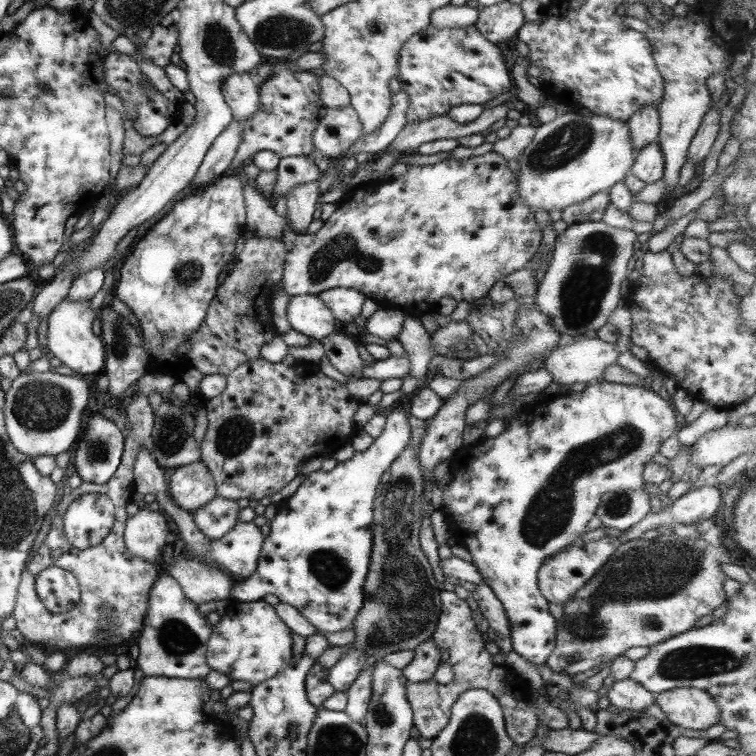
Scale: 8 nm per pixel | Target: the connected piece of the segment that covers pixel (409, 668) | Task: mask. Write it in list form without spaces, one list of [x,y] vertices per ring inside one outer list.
[[[430,639],[413,650],[411,662],[401,670],[401,675],[406,678],[409,685],[431,684],[431,676],[440,664],[440,654],[437,646],[429,641]]]

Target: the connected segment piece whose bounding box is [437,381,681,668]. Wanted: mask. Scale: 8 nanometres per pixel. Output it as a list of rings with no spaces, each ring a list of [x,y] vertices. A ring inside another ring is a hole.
[[[600,381],[597,384],[574,388],[571,392],[555,396],[550,402],[539,401],[528,407],[524,407],[516,413],[510,413],[503,417],[505,429],[495,437],[481,438],[474,444],[463,446],[457,451],[450,461],[451,474],[447,478],[446,487],[441,495],[441,505],[439,510],[446,520],[450,538],[459,546],[464,546],[471,555],[470,563],[476,567],[481,575],[481,580],[491,588],[491,593],[499,600],[502,605],[503,615],[507,618],[508,630],[510,632],[510,642],[512,651],[517,653],[528,663],[536,668],[544,665],[545,660],[554,650],[555,624],[553,616],[549,614],[548,603],[541,596],[538,589],[538,568],[544,560],[551,557],[555,552],[561,550],[571,542],[576,541],[587,532],[585,525],[596,511],[601,496],[606,492],[614,490],[639,490],[643,486],[641,480],[641,469],[646,462],[657,452],[659,445],[665,438],[675,434],[680,426],[678,418],[669,400],[663,400],[649,388],[637,386],[635,384],[613,384]]]

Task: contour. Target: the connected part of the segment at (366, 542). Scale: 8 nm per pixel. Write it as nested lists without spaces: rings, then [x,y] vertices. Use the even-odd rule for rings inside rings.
[[[393,410],[386,416],[386,421],[381,431],[381,434],[373,439],[370,446],[362,452],[353,451],[352,456],[344,461],[339,461],[336,465],[329,470],[329,472],[323,472],[318,469],[310,472],[303,480],[295,492],[293,492],[285,500],[279,502],[276,505],[276,513],[268,523],[269,533],[264,537],[259,558],[257,558],[255,572],[245,579],[234,579],[231,591],[229,592],[229,601],[238,604],[256,604],[261,603],[263,597],[266,594],[273,594],[277,597],[279,602],[289,604],[289,606],[295,608],[301,616],[303,616],[311,626],[313,626],[318,632],[321,633],[334,633],[342,630],[353,629],[353,620],[357,616],[357,612],[360,611],[363,602],[365,602],[365,596],[363,596],[363,584],[364,576],[367,574],[370,550],[372,545],[372,508],[374,503],[375,490],[377,490],[377,484],[379,484],[379,477],[390,464],[399,456],[400,452],[408,445],[409,442],[409,425],[407,424],[407,418],[402,411]]]

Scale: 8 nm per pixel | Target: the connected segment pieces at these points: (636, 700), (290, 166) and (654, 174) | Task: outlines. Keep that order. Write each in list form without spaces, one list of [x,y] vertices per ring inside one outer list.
[[[628,678],[614,681],[606,690],[606,699],[608,704],[635,712],[639,712],[654,703],[653,694]]]
[[[287,156],[280,158],[277,168],[277,178],[270,200],[284,196],[286,190],[297,184],[307,184],[307,182],[317,181],[320,171],[317,166],[305,156]]]
[[[654,141],[635,152],[630,172],[641,182],[651,184],[663,177],[663,163],[664,158],[661,150],[659,150],[659,146]]]

